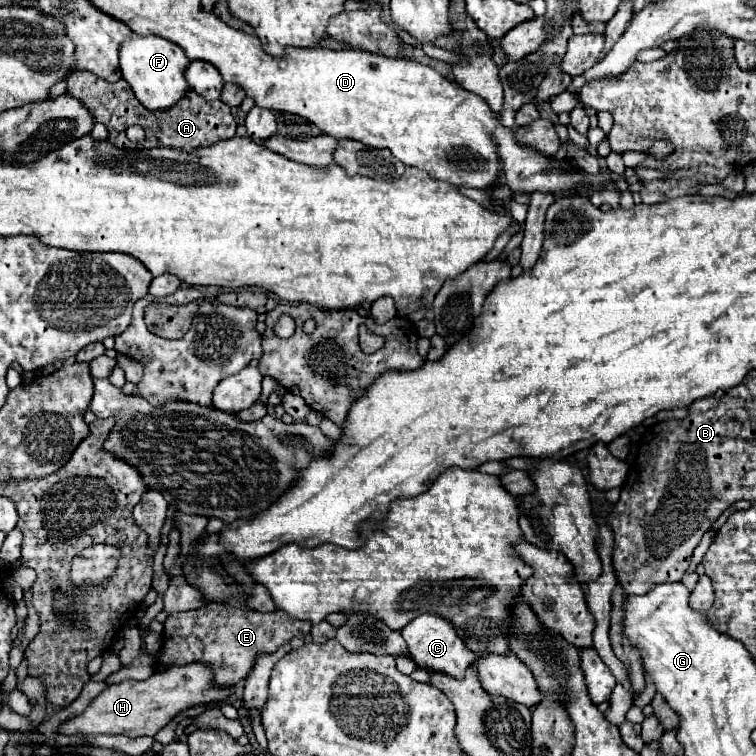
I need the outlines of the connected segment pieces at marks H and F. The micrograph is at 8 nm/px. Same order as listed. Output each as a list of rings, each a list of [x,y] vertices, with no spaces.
[[[192,663],[184,667],[170,667],[166,671],[156,671],[146,681],[128,679],[118,685],[106,687],[82,715],[62,723],[60,733],[64,735],[106,733],[106,735],[126,735],[130,739],[144,735],[152,737],[182,711],[192,709],[196,705],[224,703],[228,699],[230,699],[230,689],[214,685],[214,669],[210,669],[210,665]]]
[[[132,35],[130,41],[126,41],[120,49],[122,77],[132,87],[136,99],[150,111],[170,109],[190,91],[190,85],[184,77],[184,71],[188,65],[190,65],[190,59],[178,45],[154,35],[148,35],[148,37]]]

